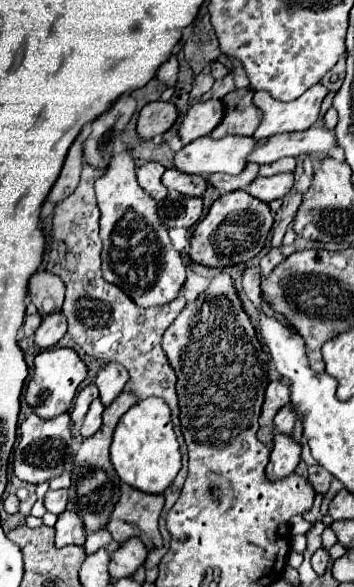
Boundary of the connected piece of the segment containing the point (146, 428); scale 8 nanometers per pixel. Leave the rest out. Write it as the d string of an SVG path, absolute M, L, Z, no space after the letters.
M146 398L136 402L118 422L110 458L120 480L146 494L162 494L180 472L180 448L170 420L170 408L162 398Z

